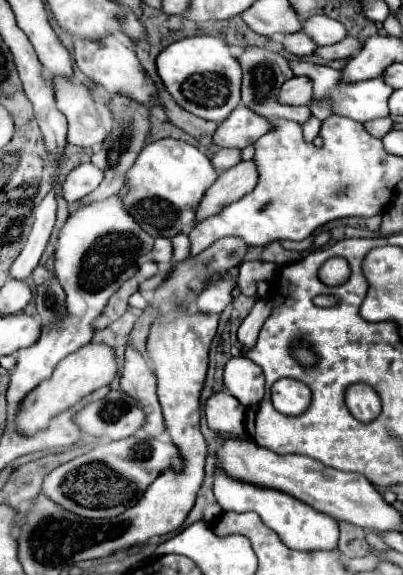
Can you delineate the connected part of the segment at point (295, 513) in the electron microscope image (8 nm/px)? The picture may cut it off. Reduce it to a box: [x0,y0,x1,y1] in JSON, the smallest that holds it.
[214,471,338,551]

